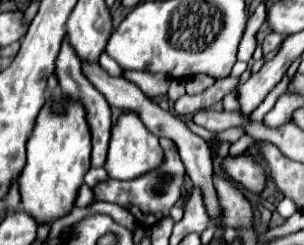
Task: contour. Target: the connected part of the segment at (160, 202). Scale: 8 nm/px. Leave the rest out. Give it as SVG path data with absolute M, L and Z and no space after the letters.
M161 138L159 142L165 152L165 160L161 166L157 166L153 172L147 172L141 178L135 178L129 182L119 182L119 180L99 182L93 188L93 202L113 202L113 204L123 206L125 210L129 210L135 216L137 224L143 228L151 228L153 224L157 224L157 220L163 220L165 216L169 216L169 210L183 194L185 166L177 154L177 146L169 138Z

